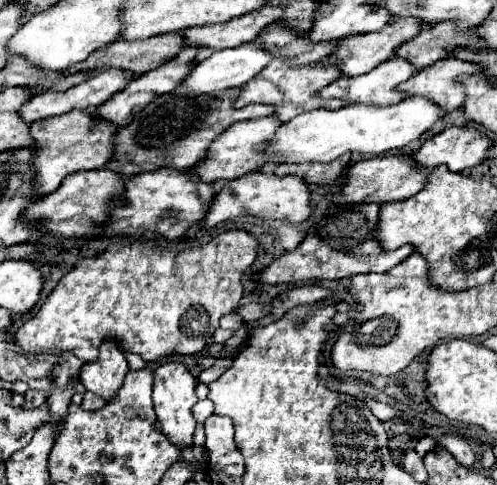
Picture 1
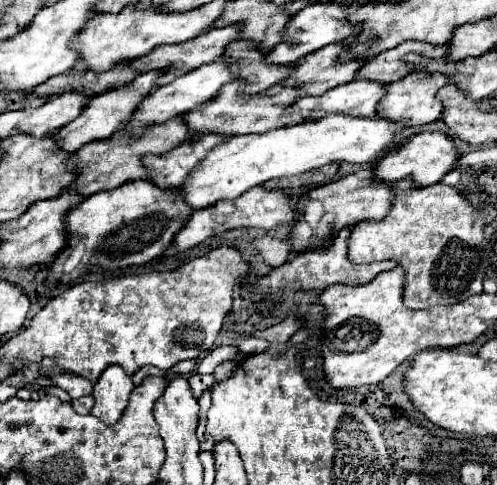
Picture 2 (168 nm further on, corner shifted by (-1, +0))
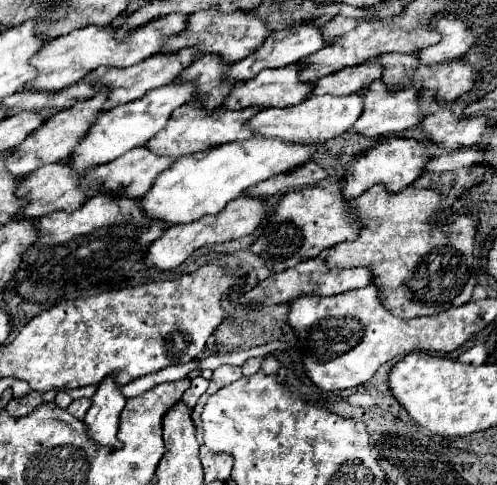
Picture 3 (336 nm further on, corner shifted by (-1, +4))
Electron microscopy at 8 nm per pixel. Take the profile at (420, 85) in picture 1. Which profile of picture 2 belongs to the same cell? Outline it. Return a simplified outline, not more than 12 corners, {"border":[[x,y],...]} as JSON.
{"border":[[410,72],[386,86],[376,116],[402,126],[440,120],[442,74]]}

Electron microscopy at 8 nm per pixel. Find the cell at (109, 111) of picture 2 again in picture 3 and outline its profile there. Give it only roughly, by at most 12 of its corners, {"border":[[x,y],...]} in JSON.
{"border":[[108,90],[48,118],[12,150],[8,170],[28,176],[62,162],[104,112]]}

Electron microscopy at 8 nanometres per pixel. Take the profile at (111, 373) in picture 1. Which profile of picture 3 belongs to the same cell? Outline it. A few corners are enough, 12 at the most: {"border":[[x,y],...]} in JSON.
{"border":[[114,376],[100,382],[84,418],[88,436],[116,446],[126,398]]}

